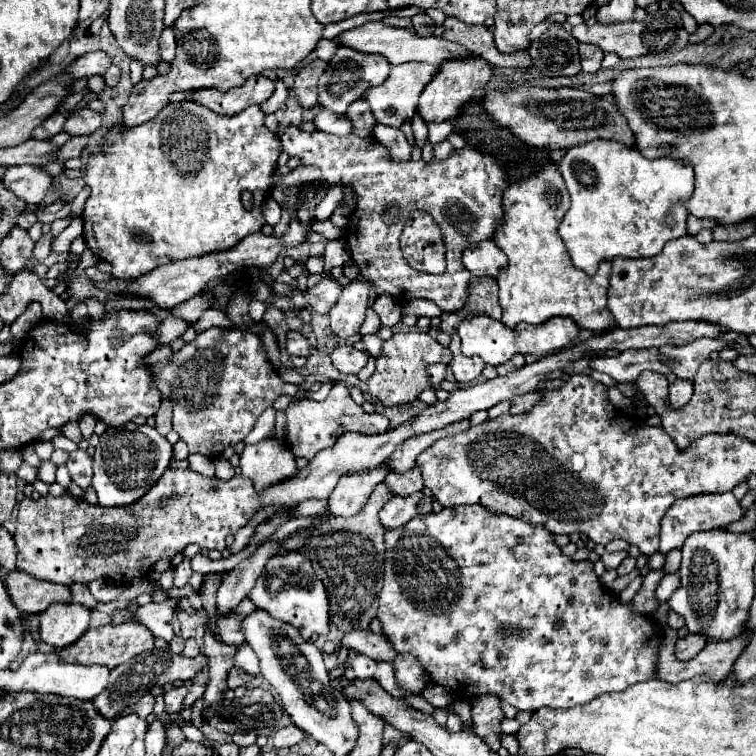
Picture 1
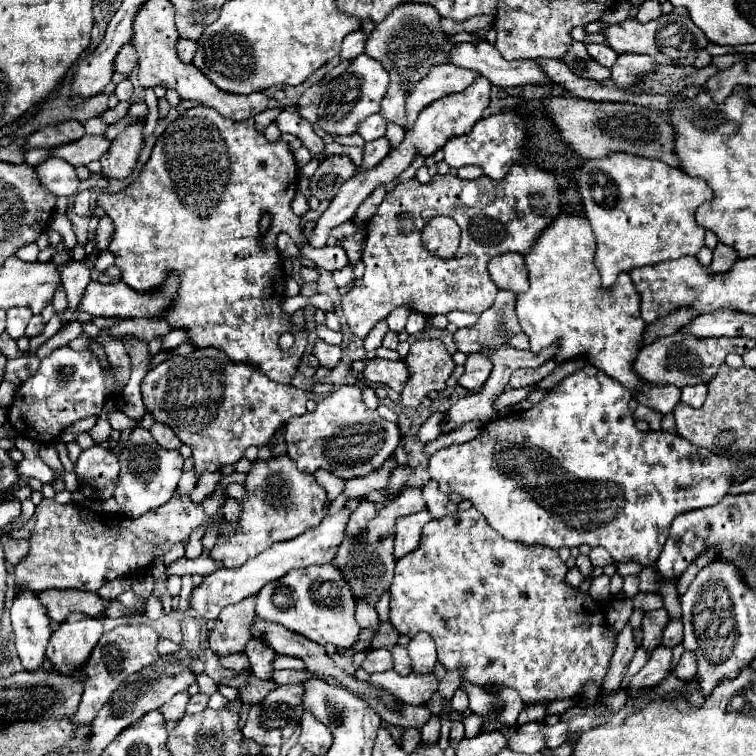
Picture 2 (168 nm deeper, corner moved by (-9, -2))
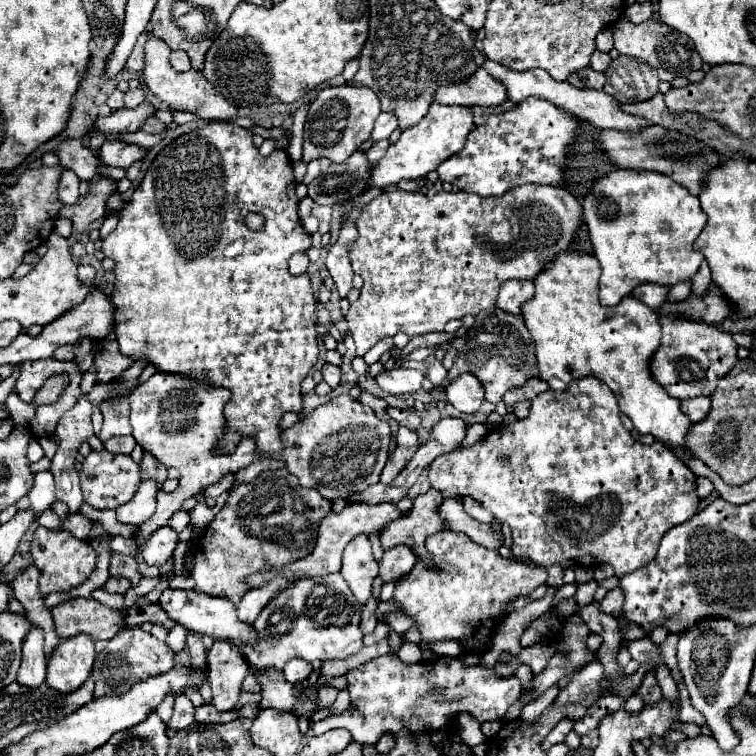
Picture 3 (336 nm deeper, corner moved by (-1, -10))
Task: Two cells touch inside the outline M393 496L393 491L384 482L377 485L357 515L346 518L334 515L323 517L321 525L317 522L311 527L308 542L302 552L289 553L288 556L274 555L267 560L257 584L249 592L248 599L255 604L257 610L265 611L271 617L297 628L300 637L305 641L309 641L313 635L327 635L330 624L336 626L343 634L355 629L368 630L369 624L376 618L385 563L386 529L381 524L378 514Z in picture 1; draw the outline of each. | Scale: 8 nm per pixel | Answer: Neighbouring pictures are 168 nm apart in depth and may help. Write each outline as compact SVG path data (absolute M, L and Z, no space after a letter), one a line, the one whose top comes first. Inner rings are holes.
M381 483L373 490L372 496L361 509L361 512L352 517L336 517L330 515L323 517L321 525L318 522L311 527L308 536L308 542L304 546L304 554L312 563L314 572L317 578L323 582L323 586L327 590L329 596L329 609L331 615L331 622L341 632L348 633L350 630L355 629L369 629L369 624L373 618L376 618L376 613L379 606L379 594L383 585L383 573L385 563L385 542L384 542L384 529L378 514L383 509L384 505L393 498L393 491L388 485Z
M303 551L289 553L288 556L271 556L265 563L257 584L249 592L248 599L255 604L257 610L265 611L271 617L297 628L305 641L309 641L313 635L329 633L332 624L329 596Z

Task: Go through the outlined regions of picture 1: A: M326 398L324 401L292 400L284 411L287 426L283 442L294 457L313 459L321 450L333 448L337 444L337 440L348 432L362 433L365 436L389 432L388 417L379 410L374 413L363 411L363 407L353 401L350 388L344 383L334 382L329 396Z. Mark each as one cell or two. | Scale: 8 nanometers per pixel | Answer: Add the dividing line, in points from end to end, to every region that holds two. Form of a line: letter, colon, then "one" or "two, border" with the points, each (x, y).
A: one

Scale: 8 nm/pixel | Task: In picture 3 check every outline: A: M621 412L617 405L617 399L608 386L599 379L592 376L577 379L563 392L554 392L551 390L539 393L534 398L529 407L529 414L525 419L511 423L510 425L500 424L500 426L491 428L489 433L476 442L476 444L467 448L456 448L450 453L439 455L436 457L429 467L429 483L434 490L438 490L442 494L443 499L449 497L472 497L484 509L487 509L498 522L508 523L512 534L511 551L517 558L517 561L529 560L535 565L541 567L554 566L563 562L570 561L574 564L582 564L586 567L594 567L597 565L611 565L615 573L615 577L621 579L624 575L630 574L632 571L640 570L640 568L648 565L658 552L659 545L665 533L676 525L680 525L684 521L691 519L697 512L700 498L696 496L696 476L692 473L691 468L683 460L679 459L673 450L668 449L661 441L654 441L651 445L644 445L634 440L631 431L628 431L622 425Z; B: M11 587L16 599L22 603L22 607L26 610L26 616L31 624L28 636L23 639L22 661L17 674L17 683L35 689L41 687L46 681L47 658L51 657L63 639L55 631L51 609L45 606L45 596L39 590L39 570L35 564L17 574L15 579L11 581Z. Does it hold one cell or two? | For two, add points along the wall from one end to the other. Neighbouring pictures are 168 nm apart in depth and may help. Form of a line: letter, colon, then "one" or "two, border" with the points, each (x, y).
A: one
B: two, border (31, 626), (36, 626), (41, 631), (44, 656), (46, 658)

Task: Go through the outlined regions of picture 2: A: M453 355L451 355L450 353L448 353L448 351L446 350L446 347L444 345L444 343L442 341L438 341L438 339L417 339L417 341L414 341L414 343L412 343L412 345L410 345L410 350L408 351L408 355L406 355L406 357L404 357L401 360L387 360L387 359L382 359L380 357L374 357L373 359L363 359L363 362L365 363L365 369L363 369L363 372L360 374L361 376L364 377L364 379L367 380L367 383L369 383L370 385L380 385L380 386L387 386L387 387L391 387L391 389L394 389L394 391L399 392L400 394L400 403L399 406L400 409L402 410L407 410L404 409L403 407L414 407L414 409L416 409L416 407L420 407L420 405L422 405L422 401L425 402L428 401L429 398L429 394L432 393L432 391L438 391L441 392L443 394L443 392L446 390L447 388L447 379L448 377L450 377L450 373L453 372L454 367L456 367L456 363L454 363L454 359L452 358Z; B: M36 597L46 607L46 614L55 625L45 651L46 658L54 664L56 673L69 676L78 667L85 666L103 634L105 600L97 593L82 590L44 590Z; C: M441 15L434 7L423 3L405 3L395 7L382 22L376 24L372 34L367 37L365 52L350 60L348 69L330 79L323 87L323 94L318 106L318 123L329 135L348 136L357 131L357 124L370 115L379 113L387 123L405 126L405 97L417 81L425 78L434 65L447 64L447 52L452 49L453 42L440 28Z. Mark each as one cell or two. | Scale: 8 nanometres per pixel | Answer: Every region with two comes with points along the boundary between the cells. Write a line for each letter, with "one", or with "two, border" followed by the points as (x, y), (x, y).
A: two, border (400, 360), (408, 369), (408, 377), (399, 392)
B: two, border (102, 617), (91, 617), (88, 614), (78, 612), (71, 613), (63, 621), (55, 625)
C: two, border (365, 51), (368, 55), (375, 58), (389, 75), (389, 84), (381, 98), (379, 112)

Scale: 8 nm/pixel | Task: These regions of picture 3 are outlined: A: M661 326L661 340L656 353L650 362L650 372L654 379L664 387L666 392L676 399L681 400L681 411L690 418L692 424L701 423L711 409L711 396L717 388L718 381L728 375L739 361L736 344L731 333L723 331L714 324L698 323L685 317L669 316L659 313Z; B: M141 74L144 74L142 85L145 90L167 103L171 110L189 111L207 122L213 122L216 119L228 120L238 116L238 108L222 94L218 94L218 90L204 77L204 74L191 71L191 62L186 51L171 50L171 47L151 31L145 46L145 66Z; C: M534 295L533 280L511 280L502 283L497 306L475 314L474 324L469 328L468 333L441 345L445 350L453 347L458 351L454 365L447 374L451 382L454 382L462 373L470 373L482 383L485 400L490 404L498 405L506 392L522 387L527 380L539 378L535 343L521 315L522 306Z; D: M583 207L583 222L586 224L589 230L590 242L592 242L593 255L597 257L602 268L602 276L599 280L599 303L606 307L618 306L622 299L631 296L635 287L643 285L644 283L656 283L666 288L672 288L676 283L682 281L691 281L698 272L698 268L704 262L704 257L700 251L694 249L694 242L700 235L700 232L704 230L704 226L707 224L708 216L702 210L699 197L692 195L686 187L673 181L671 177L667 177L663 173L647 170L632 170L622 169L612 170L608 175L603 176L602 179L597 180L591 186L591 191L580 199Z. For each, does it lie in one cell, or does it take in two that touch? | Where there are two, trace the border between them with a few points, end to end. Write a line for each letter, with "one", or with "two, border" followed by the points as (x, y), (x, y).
A: two, border (710, 396), (702, 395), (681, 400)
B: two, border (172, 50), (168, 57), (169, 64), (176, 70), (190, 71)
C: two, border (497, 307), (512, 314), (520, 314)
D: one

